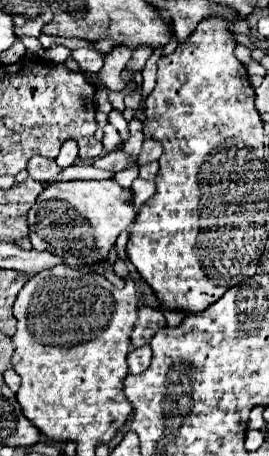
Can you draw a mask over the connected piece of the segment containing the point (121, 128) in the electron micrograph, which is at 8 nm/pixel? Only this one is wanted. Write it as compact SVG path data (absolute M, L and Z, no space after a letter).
M116 110L110 112L110 124L122 134L122 140L128 140L128 122L124 120L122 114L118 114Z

